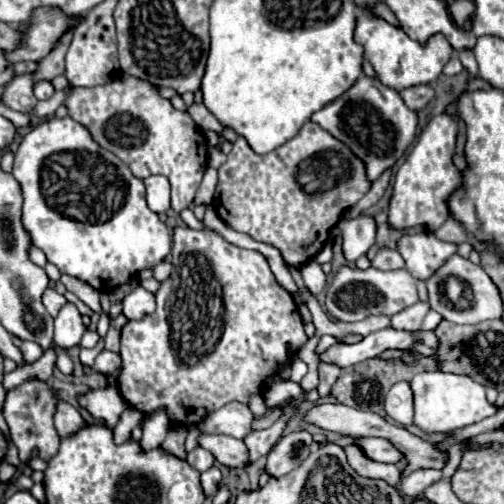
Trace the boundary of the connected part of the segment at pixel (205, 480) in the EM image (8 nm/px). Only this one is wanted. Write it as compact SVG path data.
M212 466L210 470L206 470L204 474L202 474L202 488L204 488L204 494L206 496L212 496L216 490L218 490L218 486L220 486L220 470L216 468L216 466Z

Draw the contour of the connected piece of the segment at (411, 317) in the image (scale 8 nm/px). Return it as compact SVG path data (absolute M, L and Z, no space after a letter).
M416 302L414 306L392 316L392 328L396 330L418 330L422 326L424 316L428 314L428 302Z

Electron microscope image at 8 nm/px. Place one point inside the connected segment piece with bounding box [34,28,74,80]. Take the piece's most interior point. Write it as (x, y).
(53, 65)

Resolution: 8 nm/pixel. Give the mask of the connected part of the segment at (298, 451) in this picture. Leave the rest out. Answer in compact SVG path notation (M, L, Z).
M304 430L282 436L278 440L278 444L266 456L264 472L270 478L292 472L294 468L298 468L302 464L304 458L310 456L310 444L312 444L312 434L304 432Z

